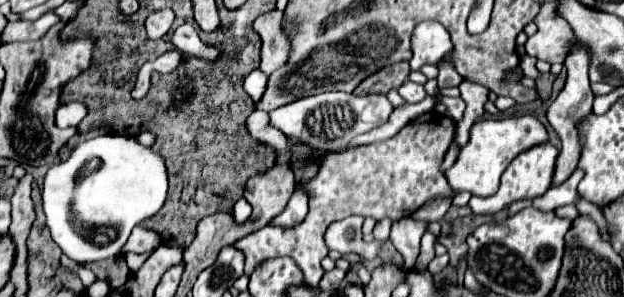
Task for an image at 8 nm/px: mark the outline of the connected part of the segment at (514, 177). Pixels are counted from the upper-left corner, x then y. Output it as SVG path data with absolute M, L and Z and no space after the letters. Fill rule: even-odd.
M544 142L544 146L532 146L532 150L524 150L524 154L518 154L512 160L512 164L508 166L508 170L502 174L502 184L500 184L498 192L492 196L472 196L468 206L472 208L474 214L496 214L514 200L542 196L552 184L556 156L558 156L558 150L550 142Z

